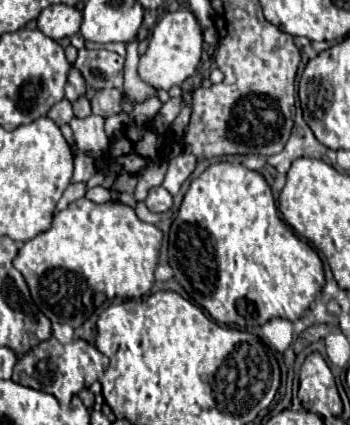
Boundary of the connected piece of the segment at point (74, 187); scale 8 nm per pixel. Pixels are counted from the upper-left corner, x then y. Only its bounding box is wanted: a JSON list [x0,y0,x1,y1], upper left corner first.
[57,182,87,210]

